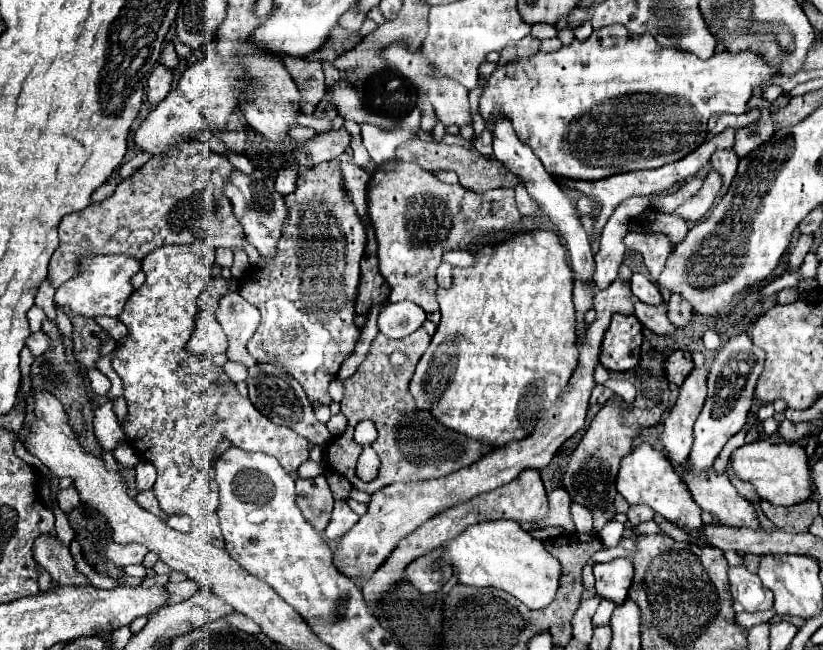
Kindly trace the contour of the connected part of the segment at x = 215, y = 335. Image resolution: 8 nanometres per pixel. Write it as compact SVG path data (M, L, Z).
M222 277L213 278L207 288L201 292L198 298L198 316L196 316L196 328L190 340L186 342L188 354L202 354L208 357L215 365L222 367L227 362L226 334L218 326L216 310L218 301L228 291L228 284Z

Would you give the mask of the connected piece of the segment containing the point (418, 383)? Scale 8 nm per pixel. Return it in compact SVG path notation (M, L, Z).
M536 230L536 232L520 234L502 244L496 244L496 246L484 246L474 256L476 256L474 266L452 270L454 286L450 290L438 288L438 292L436 292L442 320L438 324L436 334L432 336L428 350L424 352L424 356L420 358L420 362L416 366L414 378L410 382L410 394L414 396L416 410L430 410L430 414L436 416L436 420L440 420L446 428L450 428L458 434L464 434L466 438L488 444L490 448L498 448L498 446L504 446L506 442L522 440L528 434L532 434L532 430L536 428L536 422L548 410L548 404L558 402L558 398L562 396L562 390L566 388L566 384L574 372L576 358L578 358L578 350L574 350L574 338L576 338L576 312L574 312L574 304L572 304L574 274L566 264L564 246L560 244L560 238L552 230Z

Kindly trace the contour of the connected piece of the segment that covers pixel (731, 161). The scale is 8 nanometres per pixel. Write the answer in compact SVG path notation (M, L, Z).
M716 150L716 152L712 154L710 162L712 162L714 168L718 168L718 172L720 172L722 178L724 178L724 186L722 186L720 194L724 194L724 192L728 190L734 174L736 174L738 160L740 160L740 158L734 154L734 150Z

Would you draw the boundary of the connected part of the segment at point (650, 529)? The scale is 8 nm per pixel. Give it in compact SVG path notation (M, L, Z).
M650 520L650 522L644 522L644 524L636 526L632 538L638 538L638 536L642 536L642 534L664 534L664 532L662 532L662 528L660 528L654 520Z

